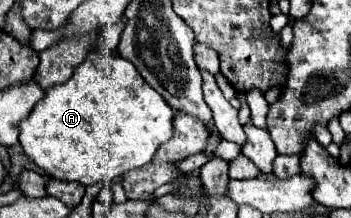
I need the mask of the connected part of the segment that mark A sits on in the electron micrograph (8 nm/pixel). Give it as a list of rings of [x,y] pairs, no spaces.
[[[88,52],[86,60],[74,70],[72,78],[46,90],[46,96],[32,108],[20,124],[20,144],[26,156],[56,180],[74,180],[84,186],[98,182],[110,184],[116,176],[148,164],[164,140],[172,136],[172,108],[164,98],[142,80],[138,70],[122,56],[102,56]]]

